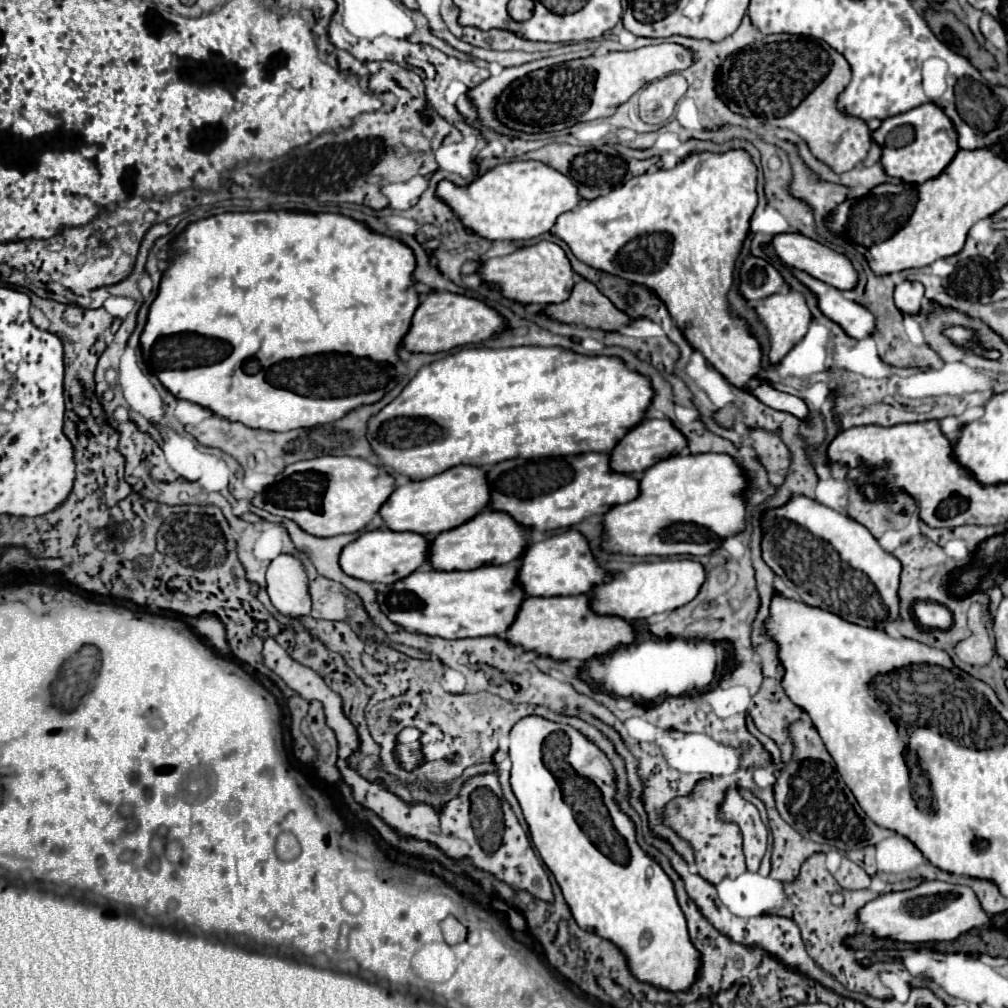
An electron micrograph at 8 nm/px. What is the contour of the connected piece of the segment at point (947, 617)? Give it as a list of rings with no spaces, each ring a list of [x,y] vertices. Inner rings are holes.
[[[917,600],[911,606],[911,612],[917,624],[925,630],[949,630],[953,626],[953,614],[941,604]]]

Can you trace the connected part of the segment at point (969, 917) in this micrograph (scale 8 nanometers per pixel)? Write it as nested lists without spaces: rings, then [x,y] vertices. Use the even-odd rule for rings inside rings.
[[[921,882],[905,892],[883,894],[857,910],[861,930],[871,932],[875,938],[891,938],[899,942],[931,942],[955,940],[975,926],[989,924],[989,914],[983,912],[975,892],[967,886],[947,882]]]

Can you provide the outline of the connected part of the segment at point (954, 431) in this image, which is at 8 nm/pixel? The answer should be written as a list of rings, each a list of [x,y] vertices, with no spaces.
[[[953,416],[939,420],[939,426],[941,426],[943,436],[945,436],[945,438],[951,438],[951,440],[955,440],[955,438],[959,436],[959,430],[963,428],[963,424],[961,424],[957,418],[953,418]]]

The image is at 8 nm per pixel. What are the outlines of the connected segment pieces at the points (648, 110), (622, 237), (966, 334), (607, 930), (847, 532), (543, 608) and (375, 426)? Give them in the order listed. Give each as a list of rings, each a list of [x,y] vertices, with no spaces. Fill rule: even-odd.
[[[671,74],[641,88],[641,120],[647,124],[663,124],[673,114],[677,100],[685,94],[687,82],[681,74]]]
[[[731,150],[725,154],[691,154],[671,170],[655,170],[635,176],[623,186],[611,190],[607,196],[597,196],[587,204],[575,206],[557,218],[551,234],[561,238],[583,264],[655,290],[687,342],[697,348],[733,386],[745,388],[761,368],[761,348],[749,334],[747,324],[731,316],[727,290],[733,284],[735,258],[743,248],[749,220],[757,206],[755,184],[757,168],[743,150]]]
[[[957,326],[957,328],[949,328],[949,330],[945,330],[945,334],[947,334],[955,344],[963,344],[965,340],[969,340],[969,338],[973,336],[973,330],[967,330],[967,328]]]
[[[539,716],[521,718],[513,726],[509,738],[511,738],[509,756],[513,762],[511,768],[513,792],[523,808],[531,840],[539,850],[547,868],[553,872],[557,884],[561,886],[561,892],[579,928],[595,932],[597,936],[613,942],[627,958],[629,970],[639,982],[655,986],[657,990],[687,992],[697,980],[697,974],[701,970],[701,952],[693,946],[689,938],[687,922],[677,904],[671,880],[639,848],[639,844],[635,842],[633,822],[619,810],[619,806],[613,800],[615,774],[607,756],[575,728],[565,724],[555,724]],[[547,756],[549,762],[555,762],[555,756],[565,758],[555,762],[561,764],[561,772],[559,770],[553,772],[547,768],[545,764]],[[613,830],[621,838],[613,838]]]
[[[791,496],[787,504],[763,512],[761,530],[763,530],[763,540],[761,540],[763,560],[809,606],[819,606],[859,626],[881,628],[885,620],[899,620],[897,588],[899,588],[901,562],[893,554],[885,552],[879,546],[879,542],[873,538],[873,534],[859,522],[819,504],[813,498]]]
[[[587,594],[579,596],[553,596],[553,598],[525,598],[517,610],[513,624],[505,632],[505,640],[513,646],[521,646],[539,656],[553,660],[581,660],[593,658],[595,654],[607,654],[615,646],[631,644],[635,638],[633,628],[623,618],[611,618],[591,614],[587,610]]]
[[[519,346],[519,348],[463,348],[455,354],[447,354],[445,358],[425,364],[419,372],[409,380],[409,384],[401,390],[401,394],[383,406],[375,416],[367,420],[367,442],[381,466],[391,468],[397,474],[403,474],[411,480],[423,480],[443,470],[449,470],[459,464],[469,466],[489,466],[495,462],[511,460],[511,458],[543,458],[543,456],[563,456],[563,454],[583,454],[583,452],[611,452],[615,442],[623,438],[623,430],[637,426],[643,418],[643,412],[651,404],[653,390],[647,376],[641,376],[629,370],[619,358],[607,356],[581,356],[565,348],[537,348],[537,346]]]

